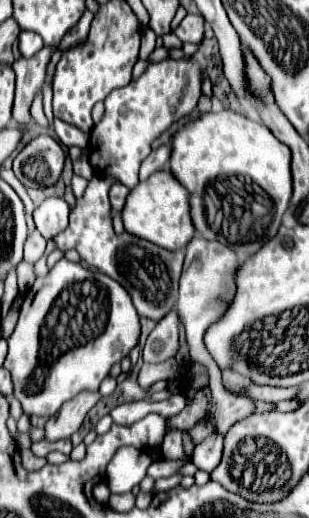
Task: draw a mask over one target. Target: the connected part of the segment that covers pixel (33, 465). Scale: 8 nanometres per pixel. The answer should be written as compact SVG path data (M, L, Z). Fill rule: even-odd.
M26 433L20 435L20 437L16 437L16 443L18 443L18 447L20 447L22 467L24 467L26 471L38 471L40 467L46 465L46 459L40 459L40 457L32 455L32 451L30 451L30 441L28 441L28 435L26 435Z

